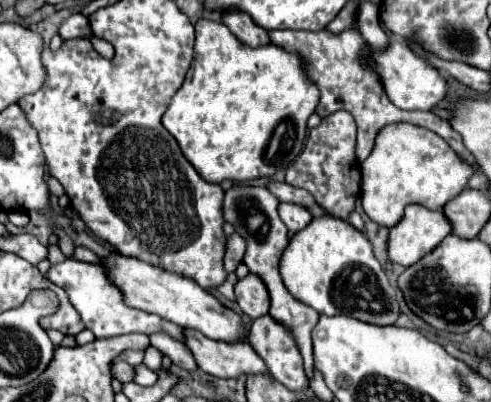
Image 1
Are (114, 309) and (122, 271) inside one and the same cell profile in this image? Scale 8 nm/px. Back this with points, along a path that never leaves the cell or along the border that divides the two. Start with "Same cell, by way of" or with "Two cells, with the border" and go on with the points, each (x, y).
Two cells, with the border (98, 262), (103, 267), (107, 279), (118, 288), (119, 293), (123, 296), (123, 303), (132, 308), (158, 315), (160, 318), (177, 324), (182, 328)

